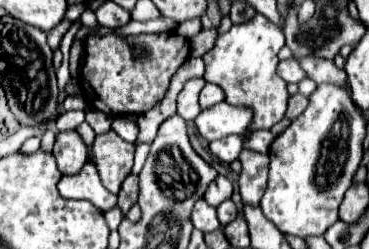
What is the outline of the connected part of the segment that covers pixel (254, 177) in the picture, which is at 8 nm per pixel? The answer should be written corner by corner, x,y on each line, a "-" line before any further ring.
242,148
238,160
242,162
242,172
238,178
242,202
248,206
258,206
268,182
268,156

